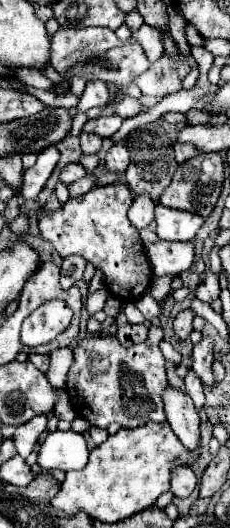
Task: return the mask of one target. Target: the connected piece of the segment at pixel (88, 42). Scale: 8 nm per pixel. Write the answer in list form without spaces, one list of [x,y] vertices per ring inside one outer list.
[[[81,27],[81,29],[59,29],[53,35],[53,67],[63,73],[73,63],[77,63],[77,51],[83,51],[81,57],[103,55],[105,51],[121,45],[117,35],[107,27]]]

